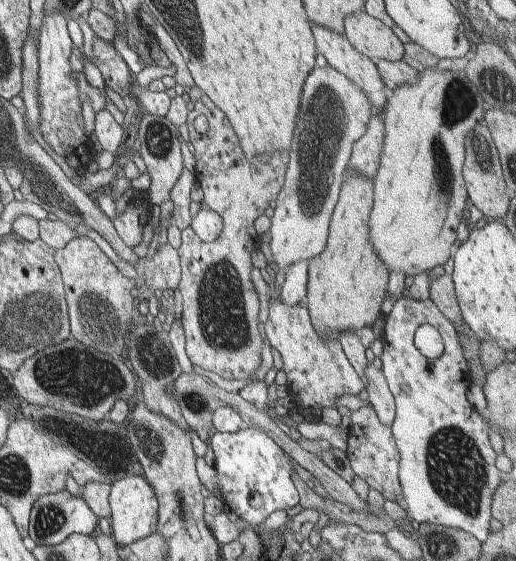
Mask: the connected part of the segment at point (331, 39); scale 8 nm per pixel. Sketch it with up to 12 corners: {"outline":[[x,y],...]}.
{"outline":[[309,24],[318,52],[364,91],[375,112],[387,103],[374,61],[345,35]]}

